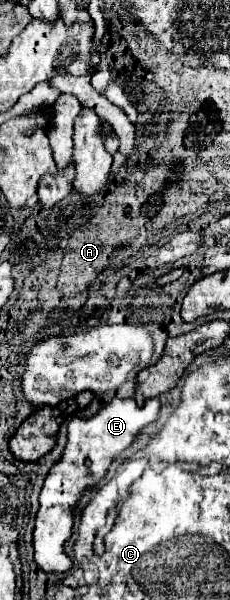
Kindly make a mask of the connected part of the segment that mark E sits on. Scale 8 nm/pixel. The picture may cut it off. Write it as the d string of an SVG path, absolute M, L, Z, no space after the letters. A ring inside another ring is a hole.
M113 399L109 405L105 405L95 417L91 419L71 419L69 423L69 441L63 453L63 459L59 463L53 465L49 477L45 479L43 491L41 491L41 507L37 513L37 521L35 521L35 531L33 531L33 547L35 547L35 561L37 565L45 571L45 573L67 573L73 569L73 561L69 559L69 555L65 553L65 541L71 537L73 533L73 509L79 503L81 495L87 489L93 489L105 475L109 465L139 437L139 433L153 421L157 421L159 417L159 409L161 403L157 399L147 399L143 405L137 405L135 399Z

